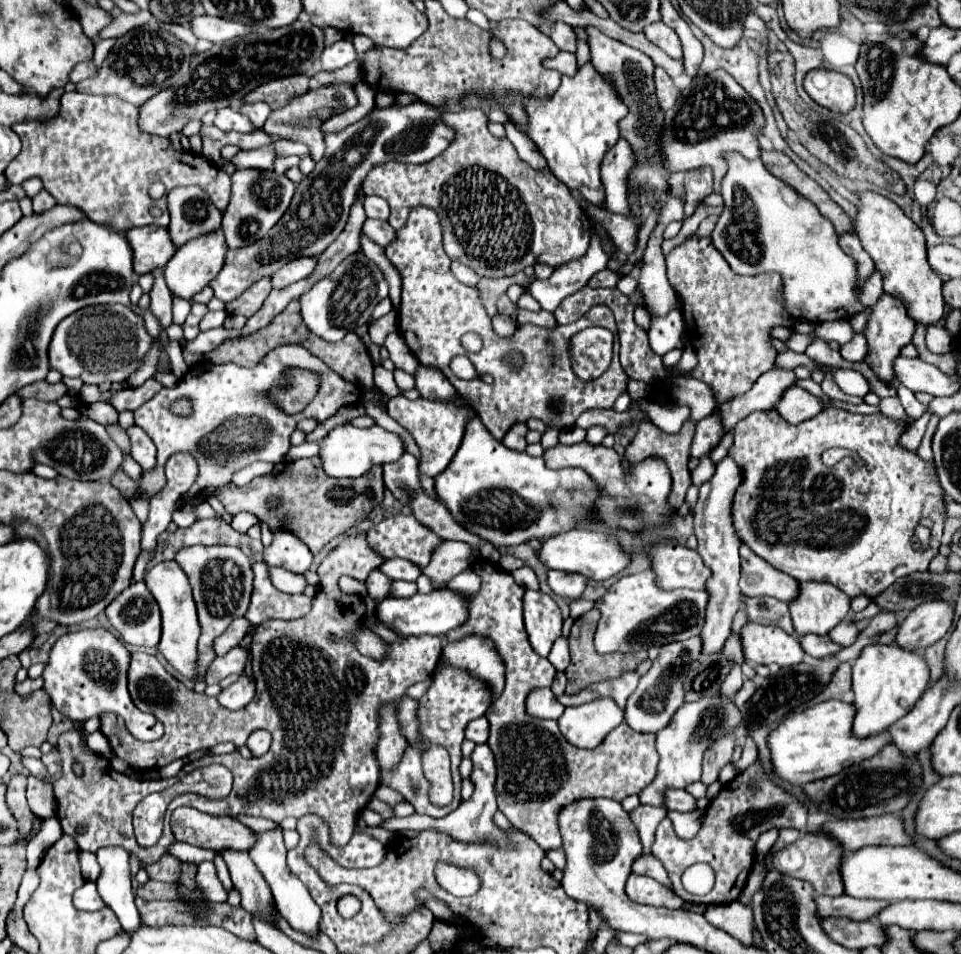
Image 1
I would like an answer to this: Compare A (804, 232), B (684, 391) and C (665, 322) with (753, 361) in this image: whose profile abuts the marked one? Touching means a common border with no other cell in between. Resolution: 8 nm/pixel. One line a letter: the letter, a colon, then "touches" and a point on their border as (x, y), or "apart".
A: touches (753, 275)
B: touches (707, 385)
C: touches (684, 324)

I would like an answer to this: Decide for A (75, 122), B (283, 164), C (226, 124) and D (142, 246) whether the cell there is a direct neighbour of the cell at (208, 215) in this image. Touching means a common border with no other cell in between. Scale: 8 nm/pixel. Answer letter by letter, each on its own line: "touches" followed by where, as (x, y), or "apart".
A: touches (201, 188)
B: apart
C: apart
D: touches (171, 237)

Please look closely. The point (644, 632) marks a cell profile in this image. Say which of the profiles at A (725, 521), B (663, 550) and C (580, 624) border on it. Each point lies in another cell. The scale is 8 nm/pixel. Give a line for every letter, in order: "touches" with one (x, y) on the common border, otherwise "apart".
A: touches (705, 611)
B: touches (673, 589)
C: touches (610, 652)

